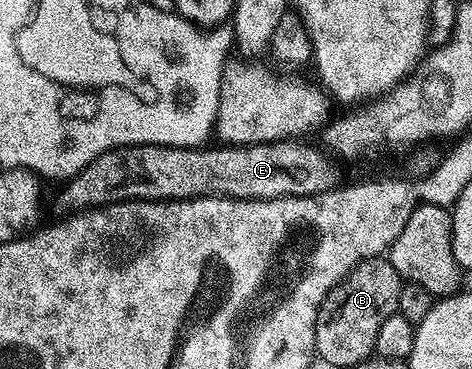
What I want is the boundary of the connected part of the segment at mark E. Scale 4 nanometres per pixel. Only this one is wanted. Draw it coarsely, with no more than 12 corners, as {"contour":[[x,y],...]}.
{"contour":[[301,139],[133,144],[61,185],[58,214],[121,200],[275,200],[339,183]]}

